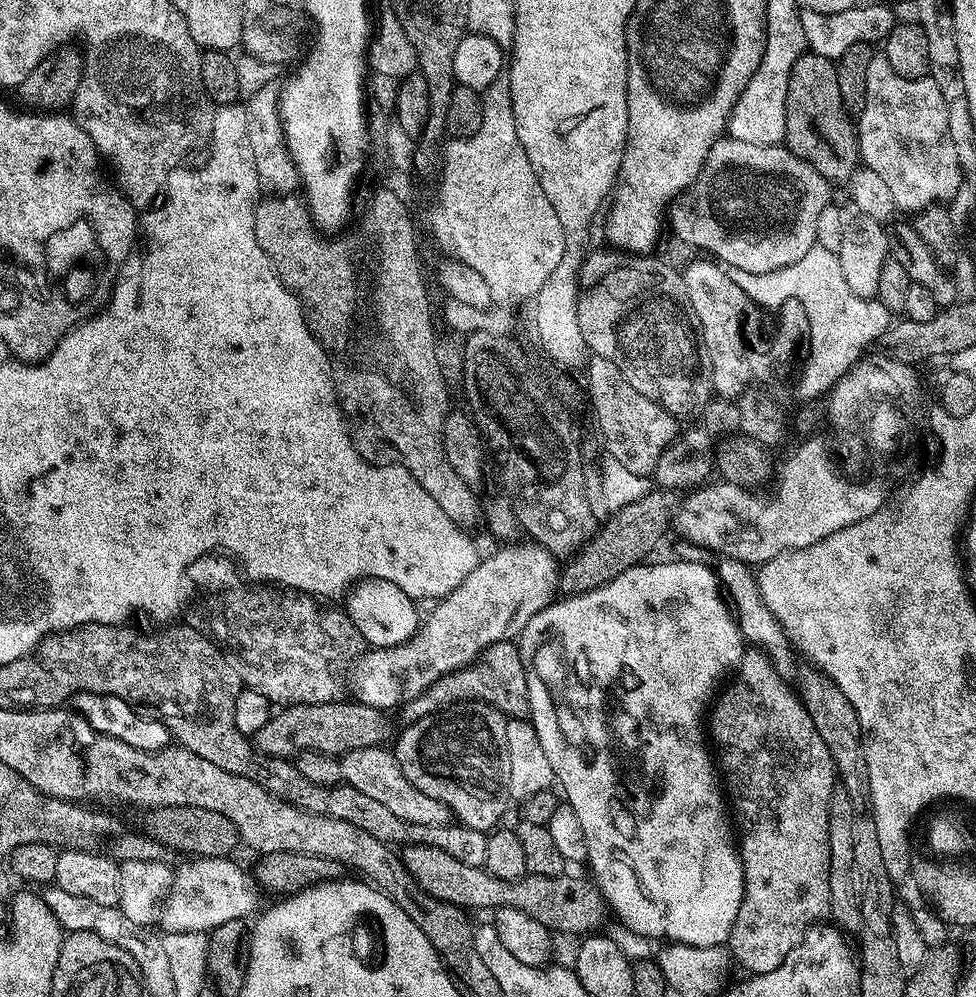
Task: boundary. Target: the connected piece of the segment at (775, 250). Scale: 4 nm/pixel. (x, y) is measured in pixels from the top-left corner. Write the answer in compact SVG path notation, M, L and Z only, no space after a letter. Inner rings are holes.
M721 138L714 142L714 146L710 146L710 154L706 158L698 178L672 201L666 212L666 220L667 223L668 220L672 223L673 234L682 243L689 244L692 248L705 248L708 251L705 253L709 257L715 258L721 265L746 270L750 274L770 274L774 270L782 270L794 262L798 262L810 248L817 247L816 227L818 226L818 214L822 214L822 210L826 210L826 206L833 199L832 188L833 185L826 178L822 178L822 174L818 174L818 170L814 170L814 166L810 166L810 162L798 158L786 146L779 144L774 146L754 146L754 142L738 142L731 138Z

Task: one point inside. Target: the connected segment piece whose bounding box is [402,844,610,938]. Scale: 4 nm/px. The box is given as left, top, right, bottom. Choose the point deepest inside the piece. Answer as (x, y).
(572, 904)

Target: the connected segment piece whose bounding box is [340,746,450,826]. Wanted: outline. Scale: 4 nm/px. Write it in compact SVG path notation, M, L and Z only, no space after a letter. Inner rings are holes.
M387 747L363 748L348 752L341 760L343 783L354 786L354 790L362 790L370 798L374 798L381 806L390 809L390 814L398 814L406 822L422 822L422 826L443 824L449 819L448 807L438 798L430 798L430 794L422 794L402 774L395 755Z

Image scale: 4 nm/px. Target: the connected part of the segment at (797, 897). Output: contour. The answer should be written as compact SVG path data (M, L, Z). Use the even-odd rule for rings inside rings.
M758 650L745 651L734 676L737 680L732 685L729 683L719 693L718 699L710 712L710 740L714 745L719 767L722 769L723 779L726 781L726 792L730 797L731 807L734 809L734 820L738 825L738 851L740 861L744 863L744 897L738 906L738 918L734 918L732 933L728 935L727 947L730 949L731 959L736 964L737 962L740 963L748 971L748 974L761 976L770 970L778 970L778 966L782 966L782 962L786 962L786 954L790 954L790 950L794 946L798 946L798 942L802 942L802 938L809 928L817 922L823 921L830 913L828 807L832 801L832 793L837 791L838 788L838 784L836 784L838 773L836 762L832 759L832 751L826 746L826 742L822 742L810 714L804 708L803 701L794 692L793 695L791 690L784 685L787 684L785 679L776 673L776 668L769 663L767 656Z

